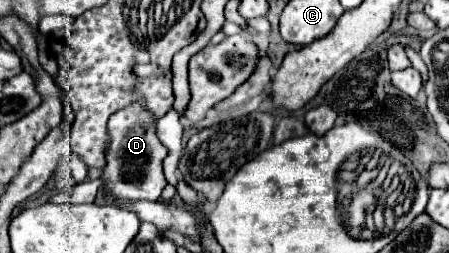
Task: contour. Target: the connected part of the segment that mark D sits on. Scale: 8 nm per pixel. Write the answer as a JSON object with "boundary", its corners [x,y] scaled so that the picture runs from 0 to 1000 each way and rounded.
{"boundary":[[[301,411],[256,443],[243,466],[238,498],[243,498],[247,569],[238,593],[238,656],[229,664],[229,696],[225,696],[234,719],[234,743],[252,767],[252,783],[350,791],[372,727],[359,648],[372,625],[376,593],[354,561],[345,530],[341,458]]]}

